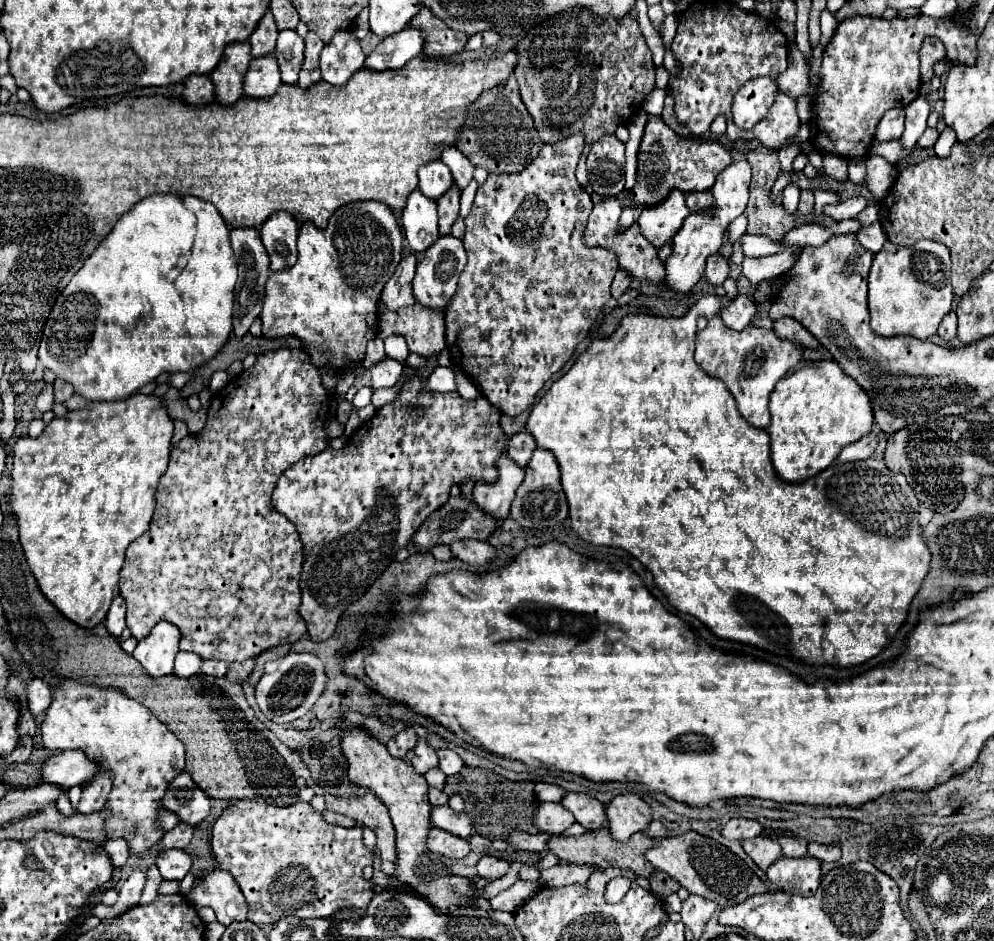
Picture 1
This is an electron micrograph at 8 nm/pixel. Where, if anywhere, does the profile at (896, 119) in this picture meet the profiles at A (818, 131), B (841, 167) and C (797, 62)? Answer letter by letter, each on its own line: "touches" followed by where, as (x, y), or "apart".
A: touches (882, 117)
B: apart
C: apart

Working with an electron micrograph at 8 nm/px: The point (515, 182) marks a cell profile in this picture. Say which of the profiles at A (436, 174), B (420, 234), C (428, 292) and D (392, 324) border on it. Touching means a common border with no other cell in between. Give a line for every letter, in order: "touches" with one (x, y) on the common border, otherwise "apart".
A: apart
B: apart
C: touches (459, 275)
D: touches (445, 329)

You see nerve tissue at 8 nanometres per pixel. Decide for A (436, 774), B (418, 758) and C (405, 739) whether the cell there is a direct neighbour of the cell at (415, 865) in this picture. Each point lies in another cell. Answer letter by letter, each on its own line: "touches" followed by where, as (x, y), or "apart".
A: touches (425, 781)
B: touches (415, 770)
C: touches (391, 754)

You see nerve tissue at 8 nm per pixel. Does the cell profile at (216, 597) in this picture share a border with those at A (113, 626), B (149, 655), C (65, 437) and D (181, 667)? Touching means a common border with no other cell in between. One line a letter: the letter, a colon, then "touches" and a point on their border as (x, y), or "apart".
A: touches (126, 608)
B: touches (171, 623)
C: touches (149, 522)
D: touches (192, 652)

